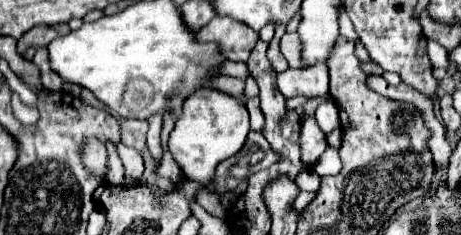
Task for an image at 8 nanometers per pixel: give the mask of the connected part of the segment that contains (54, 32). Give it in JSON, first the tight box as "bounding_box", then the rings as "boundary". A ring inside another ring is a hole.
{"bounding_box":[17,24,71,56],"boundary":[[[59,24],[59,26],[37,26],[37,28],[31,28],[27,34],[23,34],[17,42],[17,52],[20,56],[23,56],[23,52],[29,47],[39,48],[39,46],[47,46],[51,40],[63,36],[63,34],[69,34],[71,28],[69,24]]]}

